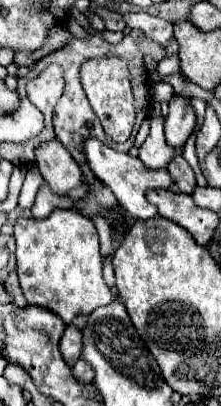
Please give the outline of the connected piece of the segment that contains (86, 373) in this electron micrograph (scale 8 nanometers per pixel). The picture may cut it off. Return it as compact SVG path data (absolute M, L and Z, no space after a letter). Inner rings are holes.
M79 359L75 365L73 365L73 373L79 381L93 381L93 369L85 363L85 359Z

